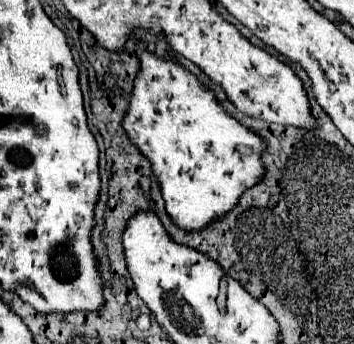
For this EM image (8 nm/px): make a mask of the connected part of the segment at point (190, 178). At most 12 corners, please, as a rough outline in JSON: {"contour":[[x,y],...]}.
{"contour":[[137,46],[123,120],[167,214],[205,228],[261,180],[259,136]]}

